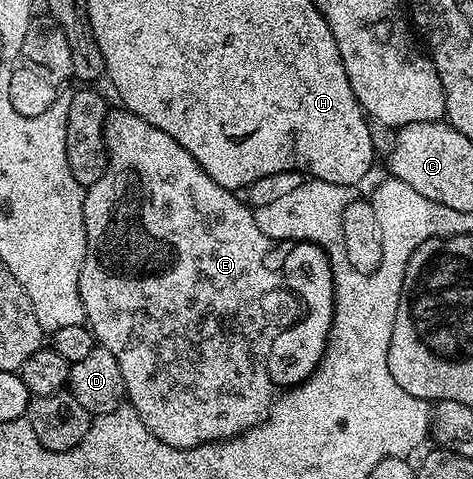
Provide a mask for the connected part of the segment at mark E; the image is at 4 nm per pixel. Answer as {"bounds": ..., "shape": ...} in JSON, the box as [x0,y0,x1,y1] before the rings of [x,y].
{"bounds":[80,109,297,449],"shape":[[[112,109],[104,120],[104,144],[108,150],[108,164],[104,175],[94,181],[94,185],[86,188],[84,193],[84,224],[86,225],[86,257],[80,270],[80,300],[86,326],[96,338],[97,344],[114,353],[114,361],[118,361],[118,369],[122,369],[122,381],[127,402],[142,417],[146,429],[158,437],[158,441],[166,441],[166,445],[174,445],[178,449],[190,449],[207,443],[221,443],[224,439],[234,439],[243,435],[252,427],[257,427],[268,408],[274,402],[274,386],[266,369],[270,345],[283,330],[294,322],[284,310],[297,309],[295,298],[289,297],[283,290],[281,272],[274,266],[268,267],[264,258],[268,255],[270,240],[258,229],[253,208],[247,207],[235,191],[228,191],[170,133],[162,133],[162,129],[154,129],[142,117],[123,109]]]}

